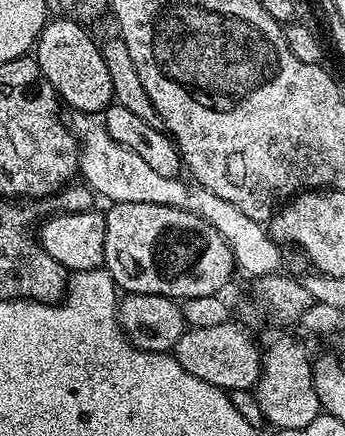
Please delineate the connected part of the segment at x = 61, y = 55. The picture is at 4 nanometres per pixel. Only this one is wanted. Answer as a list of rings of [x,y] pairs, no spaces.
[[[69,16],[61,17],[65,18],[54,17],[46,21],[45,27],[41,29],[35,47],[37,63],[58,99],[64,105],[66,102],[70,111],[100,115],[113,102],[113,89],[107,64],[103,64],[98,39],[93,39],[81,27],[84,25],[80,21]]]

